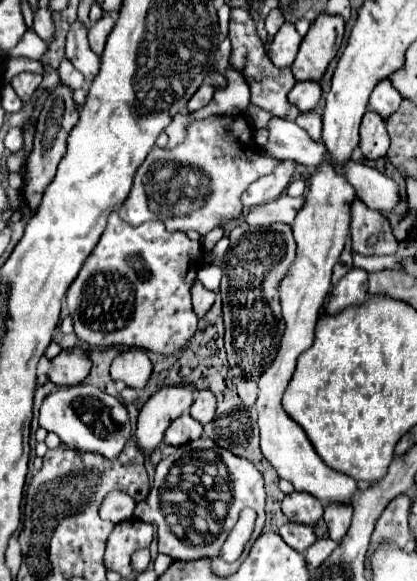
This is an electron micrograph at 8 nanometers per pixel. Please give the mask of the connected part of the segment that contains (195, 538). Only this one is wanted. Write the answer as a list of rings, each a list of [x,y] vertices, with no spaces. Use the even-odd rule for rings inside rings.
[[[207,437],[185,443],[159,461],[155,469],[153,487],[147,499],[135,505],[135,517],[145,519],[157,527],[159,553],[175,561],[215,559],[227,533],[239,519],[239,513],[251,507],[257,511],[253,541],[261,535],[265,525],[265,487],[263,475],[255,465],[227,449],[215,449]]]

